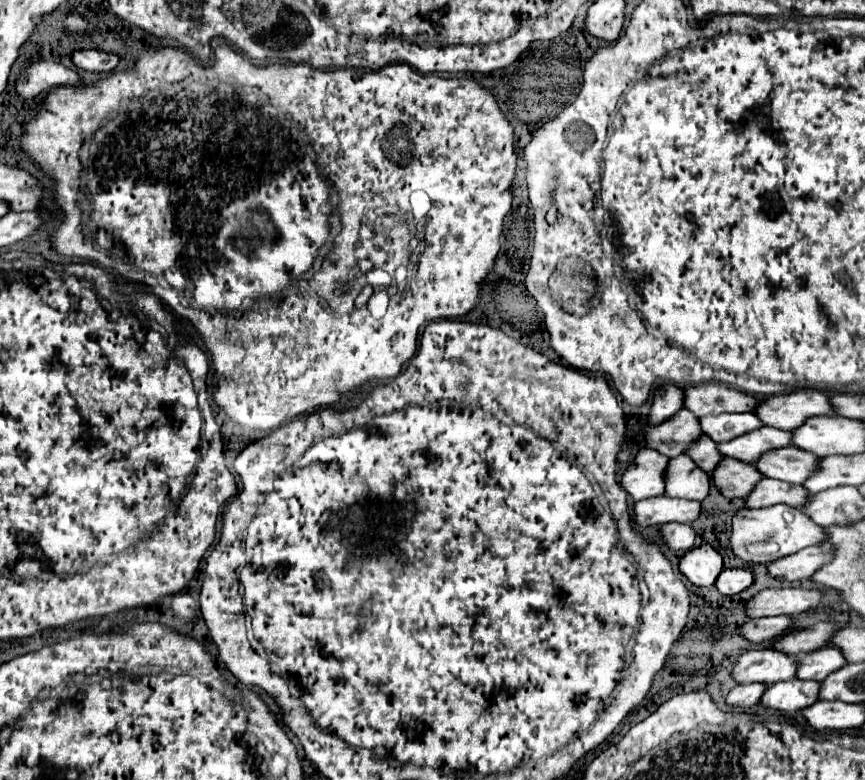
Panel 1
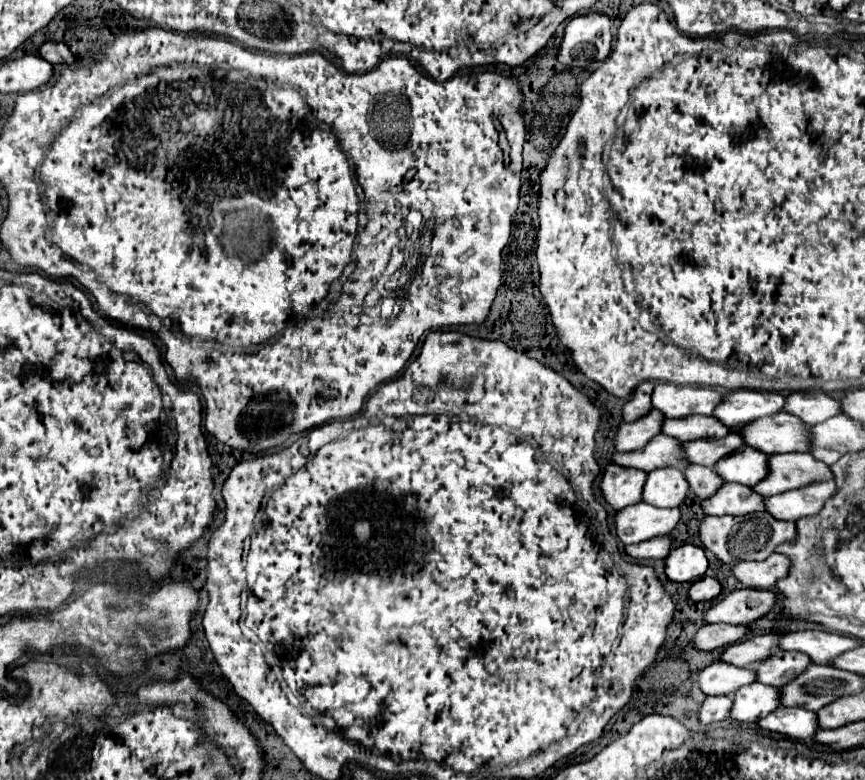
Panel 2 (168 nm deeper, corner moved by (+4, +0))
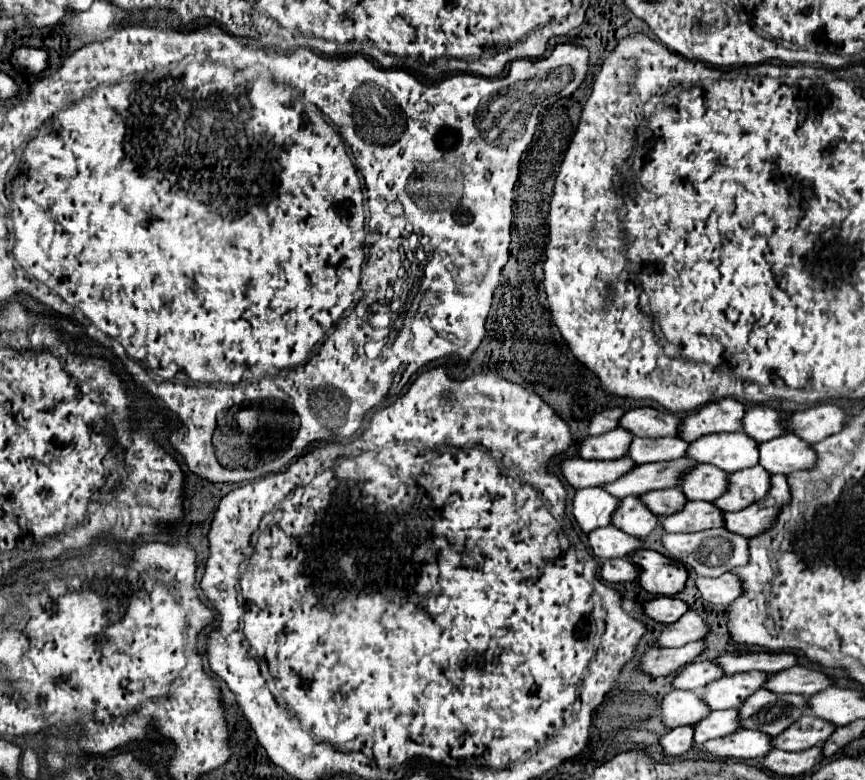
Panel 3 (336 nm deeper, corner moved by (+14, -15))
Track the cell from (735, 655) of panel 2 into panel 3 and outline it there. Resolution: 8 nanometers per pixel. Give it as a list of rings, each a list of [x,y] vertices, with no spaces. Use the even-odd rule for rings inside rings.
[[[696,660],[680,670],[680,674],[674,680],[674,688],[702,690],[706,688],[706,684],[718,680],[718,676],[724,676],[724,668],[720,664]]]

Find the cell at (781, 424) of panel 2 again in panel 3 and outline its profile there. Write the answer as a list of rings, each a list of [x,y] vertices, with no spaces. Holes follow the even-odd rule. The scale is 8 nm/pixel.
[[[744,432],[702,436],[702,440],[690,444],[688,456],[702,464],[714,464],[726,472],[738,472],[758,464],[758,442],[750,440]]]

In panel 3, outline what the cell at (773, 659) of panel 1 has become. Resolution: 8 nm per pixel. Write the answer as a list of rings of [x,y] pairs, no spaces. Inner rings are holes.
[[[672,690],[662,698],[662,720],[666,726],[686,726],[696,724],[702,720],[702,716],[708,716],[710,708],[706,708],[706,702],[702,700],[702,694],[698,692],[686,692],[686,690]]]

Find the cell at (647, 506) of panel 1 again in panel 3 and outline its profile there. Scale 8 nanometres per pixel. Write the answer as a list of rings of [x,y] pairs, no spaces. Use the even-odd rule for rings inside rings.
[[[614,526],[592,530],[588,534],[588,542],[592,546],[594,556],[602,560],[624,558],[630,556],[630,552],[638,552],[642,548],[642,540],[634,540],[634,536],[626,536],[626,532]]]

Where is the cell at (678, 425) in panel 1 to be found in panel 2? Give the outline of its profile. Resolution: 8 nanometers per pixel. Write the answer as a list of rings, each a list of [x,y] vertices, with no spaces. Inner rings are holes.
[[[650,409],[638,421],[622,423],[614,435],[616,451],[636,451],[644,447],[652,437],[660,433],[660,421],[664,421],[664,417],[660,417],[656,409]]]

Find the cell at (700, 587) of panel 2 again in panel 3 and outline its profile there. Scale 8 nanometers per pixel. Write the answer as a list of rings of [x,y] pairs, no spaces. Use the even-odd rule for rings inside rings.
[[[656,598],[644,604],[644,612],[662,624],[674,624],[688,612],[688,604],[680,598]]]

